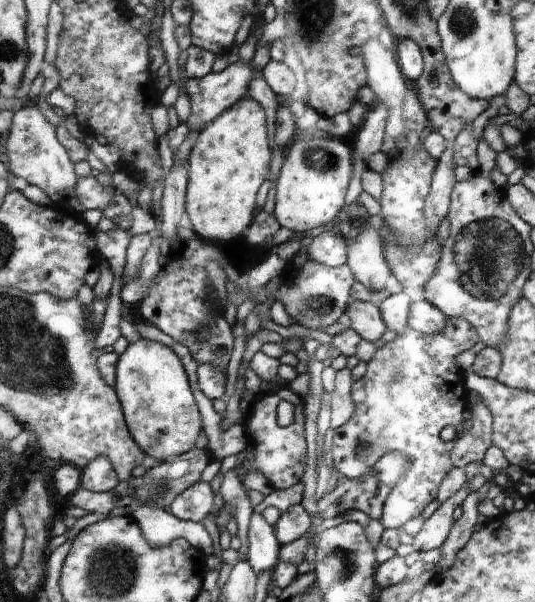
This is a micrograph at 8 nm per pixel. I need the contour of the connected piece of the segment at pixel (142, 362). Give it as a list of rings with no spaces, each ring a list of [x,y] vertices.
[[[146,338],[130,343],[118,364],[117,380],[115,389],[121,397],[130,431],[146,455],[168,462],[182,457],[186,452],[190,452],[190,448],[194,448],[196,438],[202,432],[200,412],[190,390],[190,376],[173,348]]]

